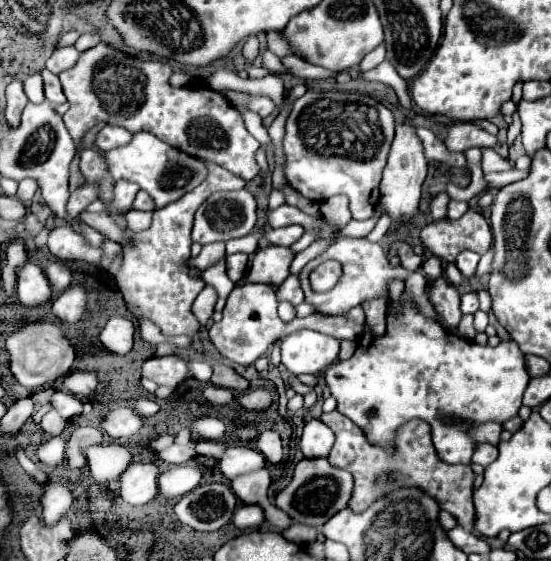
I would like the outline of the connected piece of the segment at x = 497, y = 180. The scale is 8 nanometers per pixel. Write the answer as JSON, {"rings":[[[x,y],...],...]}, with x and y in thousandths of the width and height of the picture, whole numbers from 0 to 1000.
{"rings":[[[927,301],[915,307],[889,308],[878,312],[878,319],[886,324],[889,335],[907,337],[915,330],[946,321],[958,314],[962,301],[935,303]]]}

